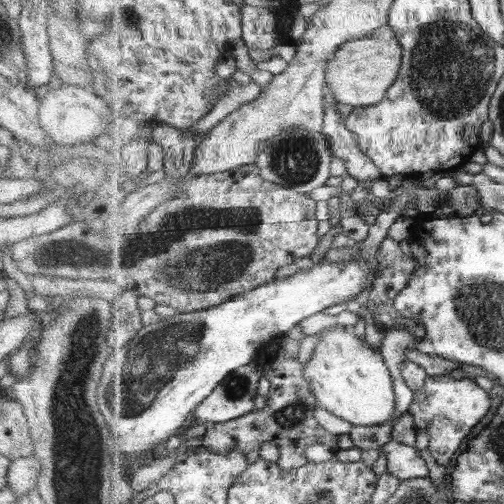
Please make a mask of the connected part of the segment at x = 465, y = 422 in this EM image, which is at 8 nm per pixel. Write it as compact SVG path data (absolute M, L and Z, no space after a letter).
M429 375L426 386L413 392L413 398L410 414L414 416L417 432L424 431L430 437L427 455L446 467L459 461L464 442L492 410L490 391L484 390L472 378L458 380L452 375Z

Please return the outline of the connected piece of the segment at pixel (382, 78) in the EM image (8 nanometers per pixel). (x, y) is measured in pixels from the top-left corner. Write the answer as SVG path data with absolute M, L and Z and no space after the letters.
M384 26L376 34L351 40L337 51L328 64L327 77L337 99L353 107L374 106L387 99L389 90L401 75L405 50L392 26Z

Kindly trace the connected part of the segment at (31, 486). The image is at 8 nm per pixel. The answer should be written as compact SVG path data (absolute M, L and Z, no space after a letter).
M34 454L12 461L7 471L7 486L17 498L24 497L37 488L40 472L40 463Z

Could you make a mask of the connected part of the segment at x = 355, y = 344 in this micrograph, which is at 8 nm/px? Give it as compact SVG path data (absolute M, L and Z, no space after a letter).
M333 326L324 330L312 360L306 363L306 376L311 380L320 406L354 426L378 426L393 422L398 412L398 399L391 368L379 350L372 349L356 335L354 327Z

